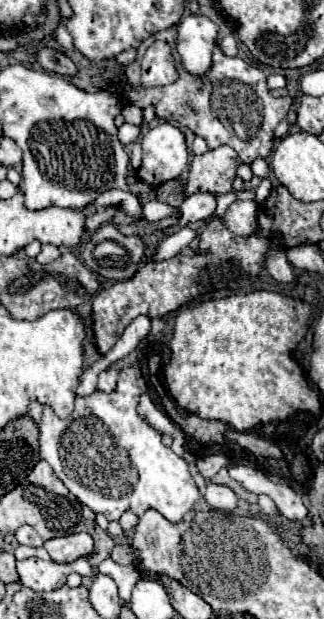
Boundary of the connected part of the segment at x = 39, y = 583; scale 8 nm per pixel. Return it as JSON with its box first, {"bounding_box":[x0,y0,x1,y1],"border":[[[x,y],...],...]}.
{"bounding_box":[16,558,94,592],"border":[[[26,558],[16,562],[16,570],[20,582],[36,592],[50,592],[66,584],[70,572],[78,572],[80,576],[94,576],[94,568],[88,558],[80,558],[72,564],[56,564],[44,562],[40,558]]]}

